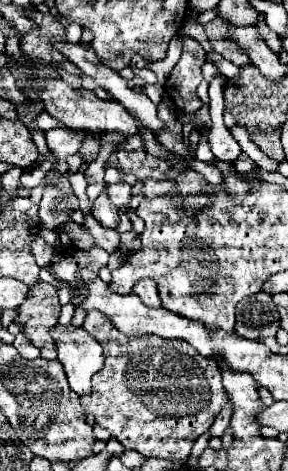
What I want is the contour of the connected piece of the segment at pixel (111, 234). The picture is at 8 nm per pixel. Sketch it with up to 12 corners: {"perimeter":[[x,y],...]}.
{"perimeter":[[91,215],[85,229],[99,247],[113,253],[119,247],[119,233],[103,229]]}

